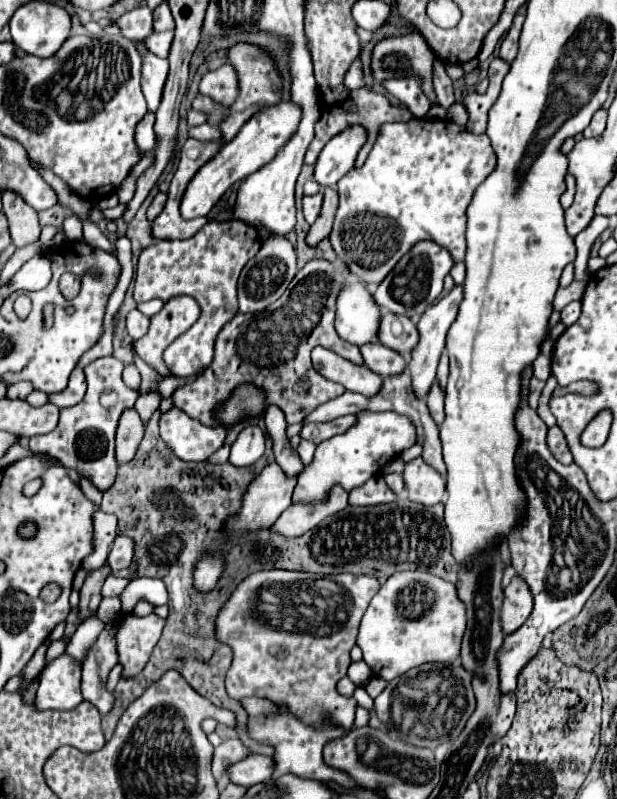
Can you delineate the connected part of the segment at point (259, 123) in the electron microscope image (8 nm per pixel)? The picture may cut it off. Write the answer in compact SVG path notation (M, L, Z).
M291 101L277 103L273 107L265 107L255 117L251 117L251 121L247 121L243 125L243 129L235 135L235 139L229 141L219 151L219 155L215 155L209 163L205 163L197 171L197 175L191 179L191 183L187 185L187 191L183 195L183 201L181 201L181 215L185 219L205 217L233 183L249 177L251 173L255 173L257 169L261 169L267 161L271 161L275 157L275 153L295 133L299 119L301 119L301 109L297 105L293 105Z

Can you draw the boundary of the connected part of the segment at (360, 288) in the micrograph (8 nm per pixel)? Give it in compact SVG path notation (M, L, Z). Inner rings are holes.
M349 281L341 287L335 309L335 331L341 339L363 345L377 341L381 313L373 295L359 281Z

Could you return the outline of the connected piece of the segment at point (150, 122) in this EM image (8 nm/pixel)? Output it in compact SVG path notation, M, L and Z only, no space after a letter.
M147 113L139 125L137 125L137 133L135 133L135 141L141 147L141 151L149 153L155 145L155 133L153 133L153 125L155 125L155 115Z

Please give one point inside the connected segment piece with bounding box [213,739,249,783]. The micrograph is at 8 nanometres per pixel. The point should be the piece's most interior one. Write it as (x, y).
(230, 751)

